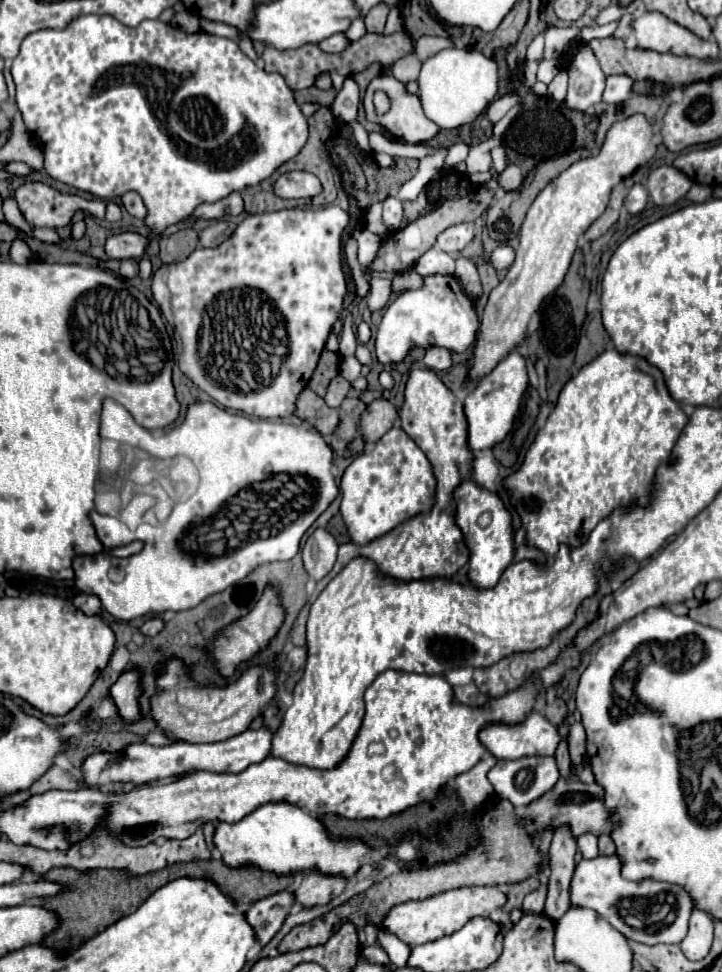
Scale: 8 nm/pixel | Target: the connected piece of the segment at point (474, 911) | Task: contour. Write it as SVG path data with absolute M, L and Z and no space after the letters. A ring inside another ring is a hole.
M496 885L460 887L460 889L434 895L424 901L408 901L408 903L396 905L388 913L382 925L394 935L398 935L406 945L420 945L420 943L436 941L436 939L442 939L446 935L460 931L460 927L464 927L474 917L490 917L496 909L504 907L506 901L508 901L508 895L500 891L500 887Z

